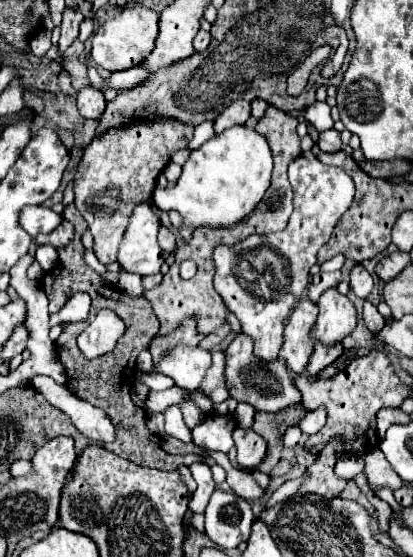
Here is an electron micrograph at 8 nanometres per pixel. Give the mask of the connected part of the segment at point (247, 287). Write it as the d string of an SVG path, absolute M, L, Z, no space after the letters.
M302 152L290 164L288 176L294 193L294 210L284 232L254 234L236 246L216 246L214 250L214 288L228 310L240 320L242 332L254 340L256 356L262 360L278 358L284 320L310 282L308 270L314 266L320 246L328 242L336 222L354 198L352 178L340 168L322 164L312 152Z

